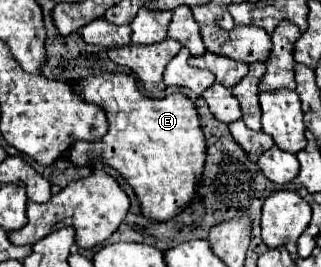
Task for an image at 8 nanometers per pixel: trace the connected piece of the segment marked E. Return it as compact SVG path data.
M100 73L82 79L76 87L80 95L106 111L110 129L96 143L76 141L70 149L70 159L76 165L86 165L98 157L102 163L116 169L134 189L140 201L142 215L156 223L170 221L194 199L196 185L204 171L206 137L194 103L184 93L174 93L164 99L142 95L136 81L122 73Z

